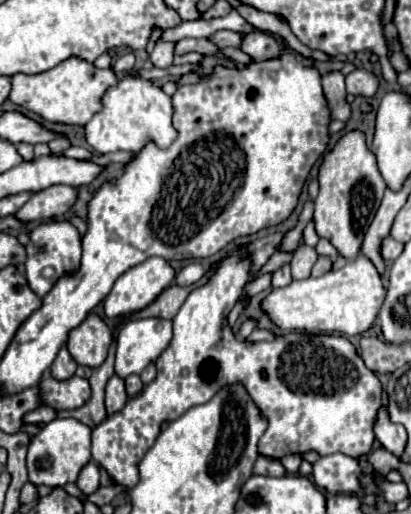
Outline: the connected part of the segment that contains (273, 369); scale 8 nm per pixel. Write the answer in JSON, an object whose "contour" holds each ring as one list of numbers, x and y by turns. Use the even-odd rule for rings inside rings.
{"contour":[[234,256,234,258,224,260,224,262,216,268,214,276,210,278,210,282,208,282,206,286,192,290,190,296,186,298,186,302,182,304,182,308,178,310,178,314,174,316,174,338,172,338,170,348,156,360,156,364,158,364,158,376,156,376,148,386,144,386,144,390,142,390,140,394,136,394,134,398,130,398,130,400,124,404,124,408,122,408,120,412,114,412,112,416,106,416,96,428,92,428,92,458,94,458,94,460,96,460,96,462,98,462,98,464,112,476,112,482,114,482,114,484,124,486,124,488,134,488,134,486,138,484,138,464,140,464,140,460,144,458,144,454,152,448,156,436,160,434,160,422,176,420,176,418,182,416,190,406,208,402,208,400,210,400,222,386,232,384,232,382,242,382,242,384,246,386,248,394,252,396,252,400,256,402,256,406,258,406,258,408,262,410,262,414,268,418,268,428,266,428,264,436,262,436,260,442,258,442,258,450,260,450,260,454,264,454,264,456,268,456,268,458,278,458,278,460,280,460,282,456,288,456,288,454,304,454,304,452,310,452,310,450,318,452,320,456,340,452,340,454,346,454,346,456,356,458,356,456,360,456,360,454,368,454,368,452,372,450,372,446,374,446,372,424,374,424,374,416,376,416,378,408,382,406,382,398,380,398,380,396,382,396,382,386,380,386,380,380,376,378,376,374,364,366,362,358,356,354,356,348,354,348,344,336,324,336,324,334,290,332,290,334,280,336,280,338,276,338,276,340,272,340,272,342,245,342,236,340,232,328,228,326,226,316,228,316,228,312,232,310,232,306,236,304,236,300,240,298,242,288,244,288,244,284,248,282,248,276,250,276,248,272,250,272,250,264,248,264,248,260,244,260,244,258,236,258,236,256],[262,368,266,368,266,372,268,372,268,378,266,378,266,380,260,376,260,370,262,370]]}

